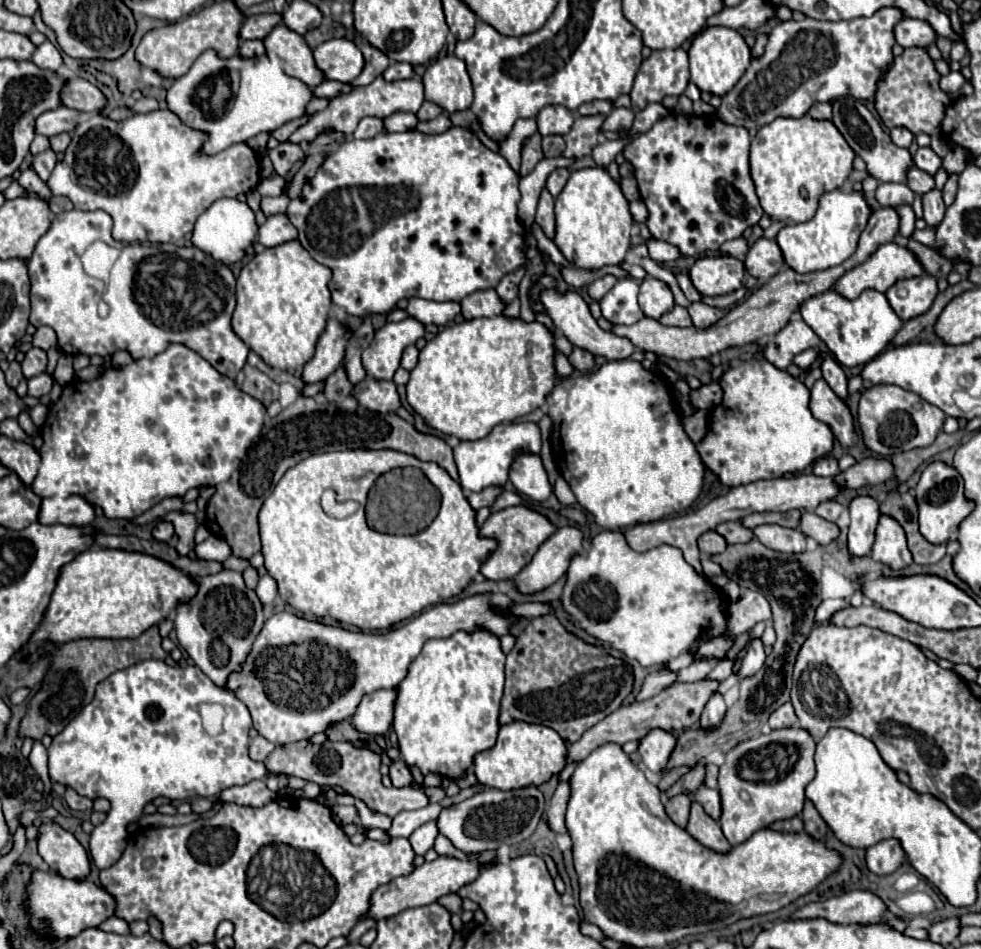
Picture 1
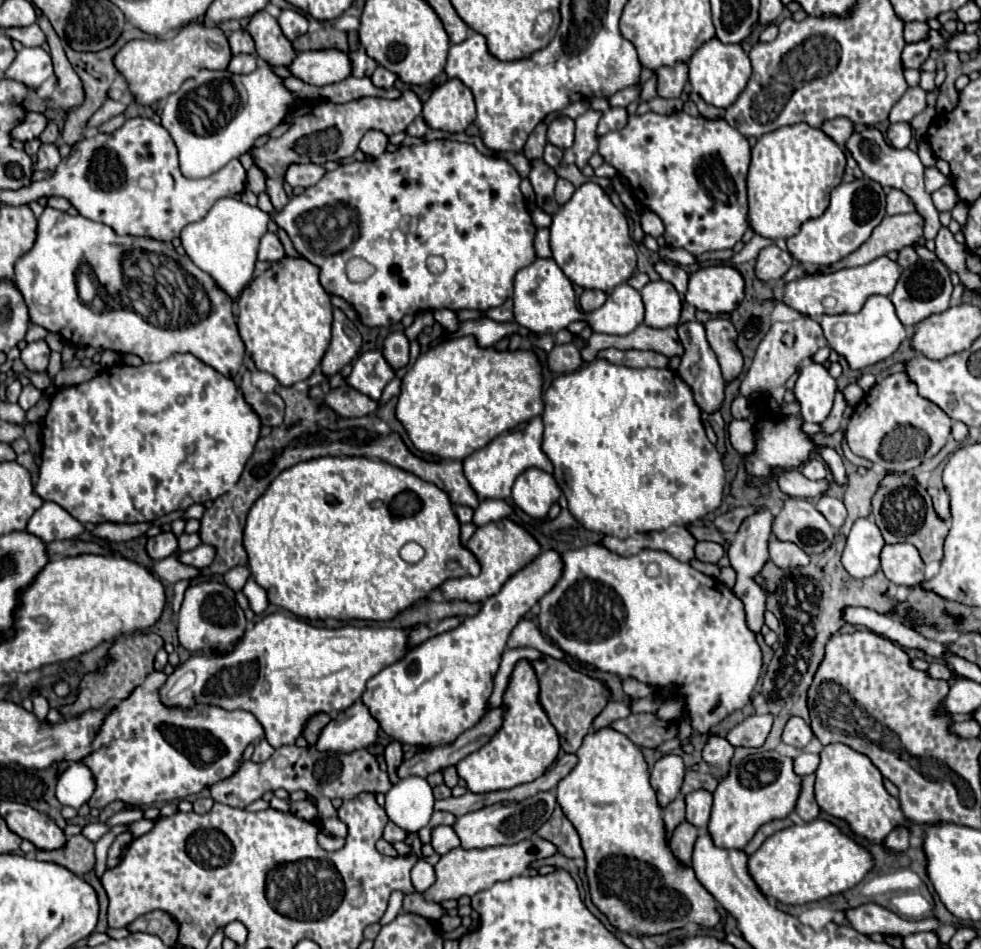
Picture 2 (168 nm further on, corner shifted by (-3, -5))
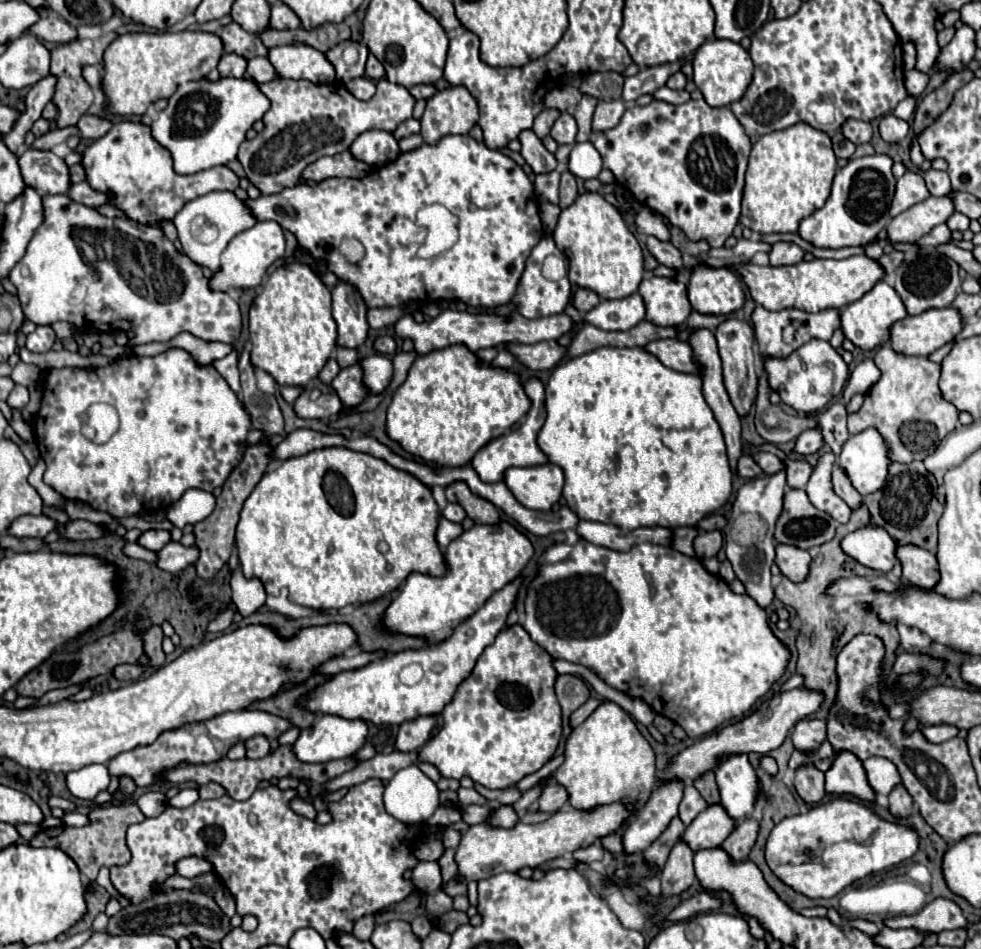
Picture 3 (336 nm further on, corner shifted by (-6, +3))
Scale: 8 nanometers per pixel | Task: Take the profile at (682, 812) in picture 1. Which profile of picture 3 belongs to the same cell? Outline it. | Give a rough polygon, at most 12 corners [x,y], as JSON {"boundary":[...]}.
{"boundary":[[671,848],[661,870],[661,896],[681,896],[693,882],[693,850]]}

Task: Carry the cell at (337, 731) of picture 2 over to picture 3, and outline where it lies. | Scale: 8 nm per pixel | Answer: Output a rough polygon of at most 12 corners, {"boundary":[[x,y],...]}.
{"boundary":[[325,714],[293,742],[301,762],[355,754],[367,738],[363,720]]}

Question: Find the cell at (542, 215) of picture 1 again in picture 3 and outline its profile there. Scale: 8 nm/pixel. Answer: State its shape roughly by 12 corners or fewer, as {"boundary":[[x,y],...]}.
{"boundary":[[533,130],[521,132],[521,156],[535,174],[557,168]]}

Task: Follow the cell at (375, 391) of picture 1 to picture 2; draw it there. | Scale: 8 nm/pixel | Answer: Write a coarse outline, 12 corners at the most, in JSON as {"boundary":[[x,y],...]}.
{"boundary":[[340,386],[324,396],[342,418],[374,414],[380,402]]}

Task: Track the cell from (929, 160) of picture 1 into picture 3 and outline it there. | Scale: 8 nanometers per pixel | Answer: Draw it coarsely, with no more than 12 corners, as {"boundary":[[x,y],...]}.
{"boundary":[[931,168],[925,172],[933,196],[953,190],[947,172]]}

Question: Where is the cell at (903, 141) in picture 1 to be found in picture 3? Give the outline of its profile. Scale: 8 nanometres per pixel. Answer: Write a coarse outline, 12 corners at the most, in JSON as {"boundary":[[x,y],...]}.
{"boundary":[[893,114],[879,122],[885,142],[899,142],[909,134],[909,124]]}

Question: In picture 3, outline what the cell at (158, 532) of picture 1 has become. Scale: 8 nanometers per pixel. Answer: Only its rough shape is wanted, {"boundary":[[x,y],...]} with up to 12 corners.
{"boundary":[[147,530],[137,544],[157,552],[169,540],[167,530]]}

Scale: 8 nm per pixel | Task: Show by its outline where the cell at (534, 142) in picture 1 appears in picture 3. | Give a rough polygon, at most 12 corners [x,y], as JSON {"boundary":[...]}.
{"boundary":[[543,110],[533,122],[539,138],[551,132],[559,110]]}

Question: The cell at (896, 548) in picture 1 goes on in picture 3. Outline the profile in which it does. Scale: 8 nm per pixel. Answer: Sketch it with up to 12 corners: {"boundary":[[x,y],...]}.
{"boundary":[[897,548],[903,578],[919,588],[939,582],[935,554]]}

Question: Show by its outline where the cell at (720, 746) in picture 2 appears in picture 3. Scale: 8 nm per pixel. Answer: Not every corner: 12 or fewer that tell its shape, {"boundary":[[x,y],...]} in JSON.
{"boundary":[[747,754],[715,770],[721,806],[735,822],[765,798]]}

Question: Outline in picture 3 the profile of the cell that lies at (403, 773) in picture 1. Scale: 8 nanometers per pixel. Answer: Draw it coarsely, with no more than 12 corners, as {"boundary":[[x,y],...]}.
{"boundary":[[439,716],[403,722],[395,748],[419,750],[429,740]]}

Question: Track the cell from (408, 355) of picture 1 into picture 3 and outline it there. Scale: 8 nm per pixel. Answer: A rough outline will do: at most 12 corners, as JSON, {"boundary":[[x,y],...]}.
{"boundary":[[391,336],[375,338],[373,348],[385,356],[395,354],[397,344]]}

